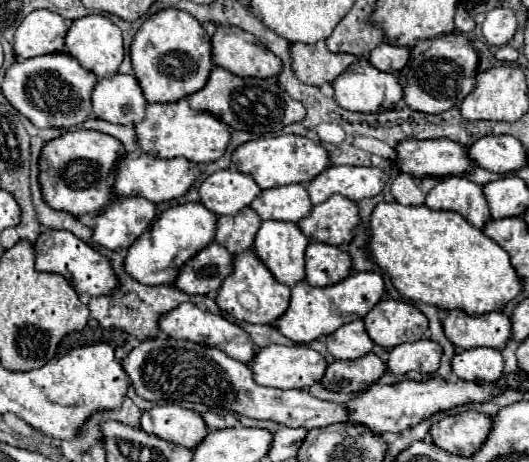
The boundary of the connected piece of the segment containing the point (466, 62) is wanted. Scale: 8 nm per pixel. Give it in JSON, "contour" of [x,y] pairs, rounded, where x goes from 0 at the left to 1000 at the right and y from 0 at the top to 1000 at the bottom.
{"contour":[[[847,74],[820,87],[802,87],[779,104],[771,143],[756,156],[764,186],[764,221],[790,242],[836,247],[854,229],[866,229],[900,186],[904,113],[877,74]]]}

